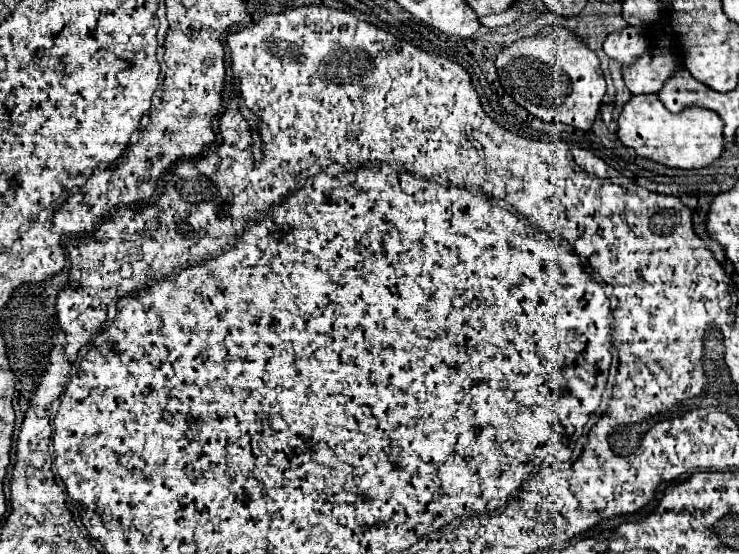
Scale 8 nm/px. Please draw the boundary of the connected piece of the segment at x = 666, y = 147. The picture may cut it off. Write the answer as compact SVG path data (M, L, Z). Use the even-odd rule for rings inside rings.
M633 95L619 117L619 139L633 147L637 155L679 169L701 169L717 161L723 153L723 123L721 117L705 107L685 107L681 113L671 113L657 95Z

